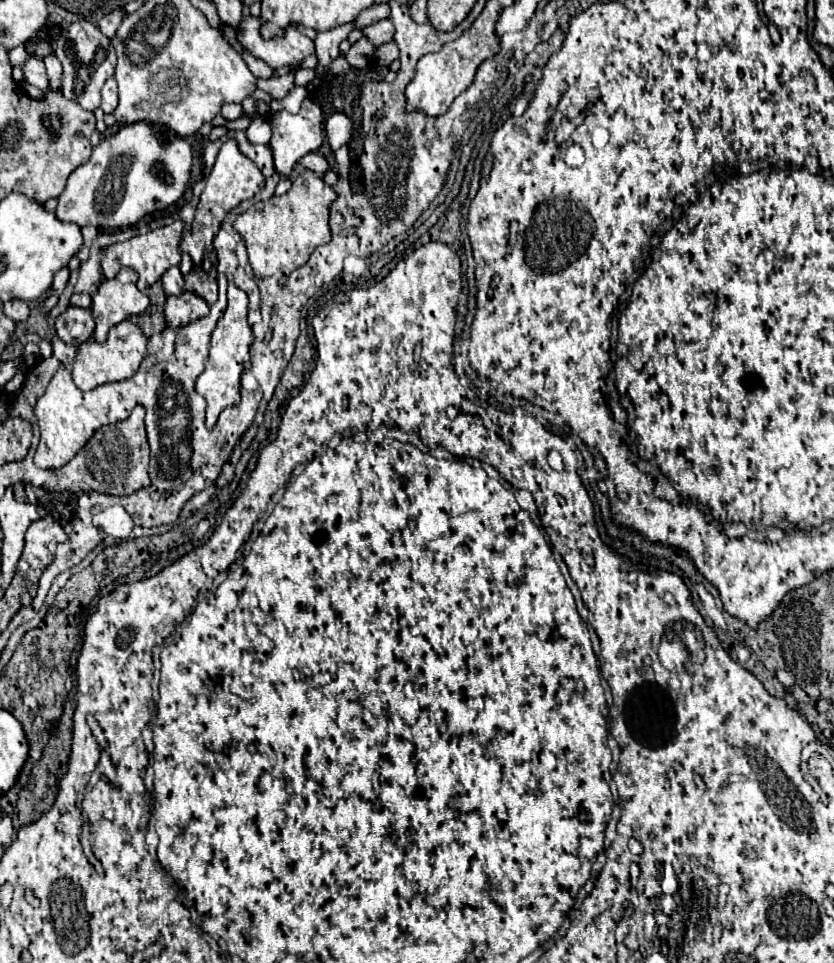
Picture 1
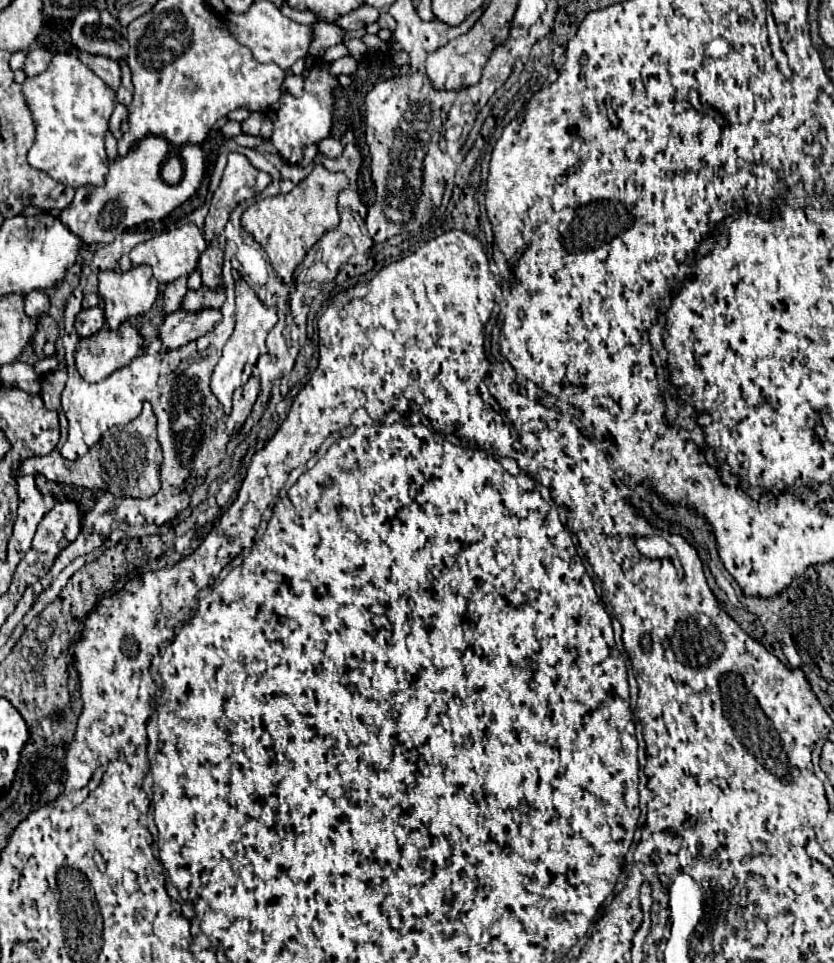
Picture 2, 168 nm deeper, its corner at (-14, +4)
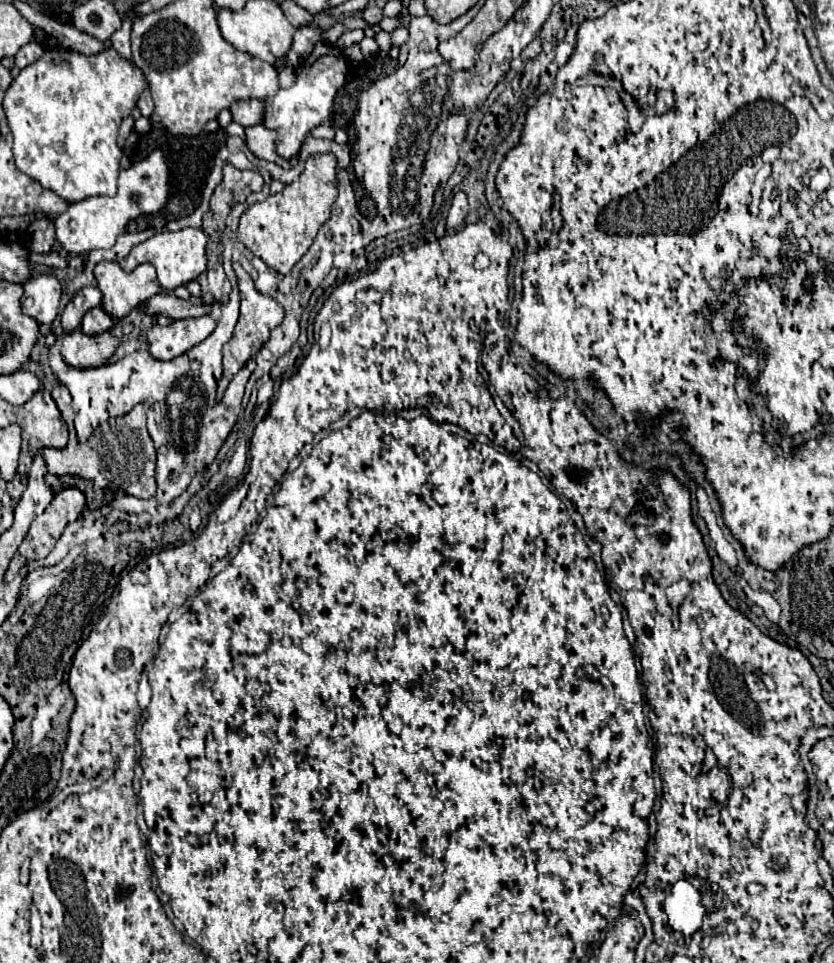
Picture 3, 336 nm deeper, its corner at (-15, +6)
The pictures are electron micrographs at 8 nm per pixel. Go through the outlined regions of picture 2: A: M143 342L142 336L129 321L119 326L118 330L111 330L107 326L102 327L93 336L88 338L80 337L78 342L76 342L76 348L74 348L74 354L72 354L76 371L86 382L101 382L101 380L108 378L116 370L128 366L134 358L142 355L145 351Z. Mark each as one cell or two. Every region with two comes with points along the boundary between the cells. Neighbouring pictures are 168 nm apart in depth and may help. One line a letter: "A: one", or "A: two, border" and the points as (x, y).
A: one

